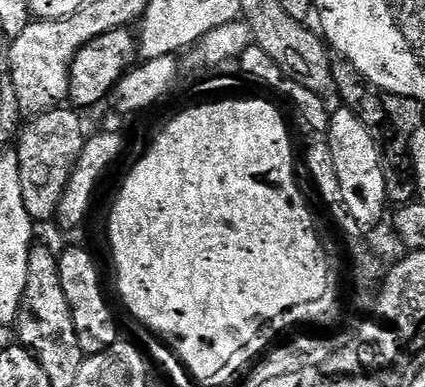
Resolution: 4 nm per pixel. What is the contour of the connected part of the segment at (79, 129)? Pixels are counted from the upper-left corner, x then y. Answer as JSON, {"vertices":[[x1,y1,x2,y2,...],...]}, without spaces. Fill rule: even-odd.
{"vertices":[[52,108,34,115,31,122,17,134,17,153,21,168,21,200,25,200,25,212,36,223,52,221,59,207,61,192,69,184,69,176,81,156,81,148,87,143,88,135,83,134,83,122,71,108]]}

